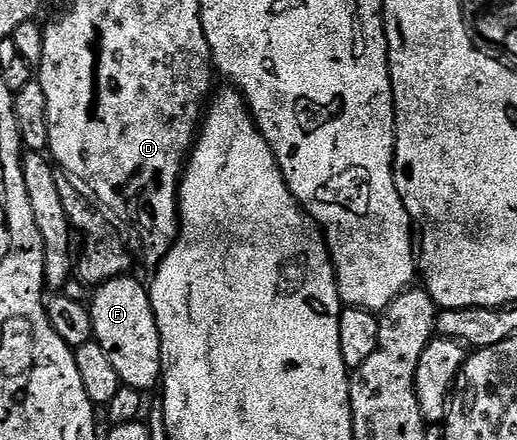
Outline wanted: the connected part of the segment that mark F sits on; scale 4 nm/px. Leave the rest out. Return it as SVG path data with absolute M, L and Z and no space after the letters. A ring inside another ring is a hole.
M122 276L102 282L92 291L93 302L90 301L88 307L93 321L93 337L103 352L107 352L122 383L148 392L161 380L161 337L146 283L133 277Z

